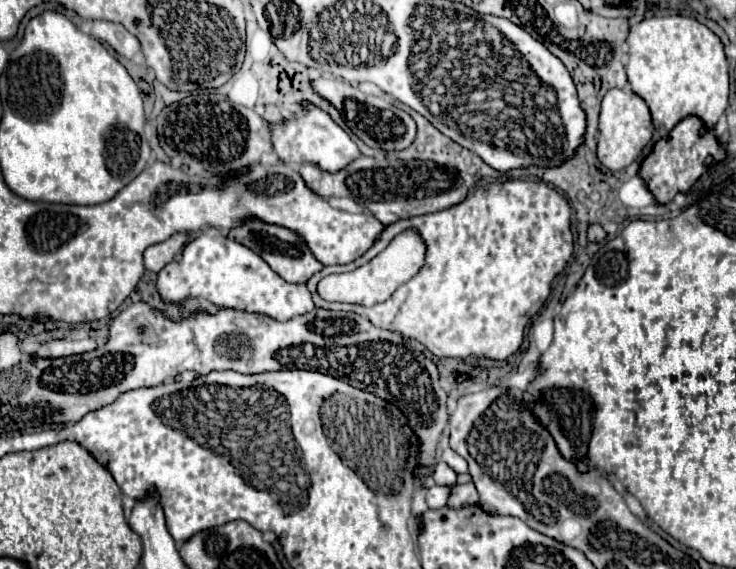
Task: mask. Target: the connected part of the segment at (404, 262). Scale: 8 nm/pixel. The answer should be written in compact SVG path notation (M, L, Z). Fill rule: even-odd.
M407 229L405 233L397 235L387 249L383 249L377 257L373 257L369 263L341 275L327 275L319 281L319 295L325 301L343 301L343 303L357 303L363 307L371 307L375 303L381 303L391 297L391 293L409 281L413 273L423 265L425 257L425 245L421 245L421 237L417 237L415 229Z

